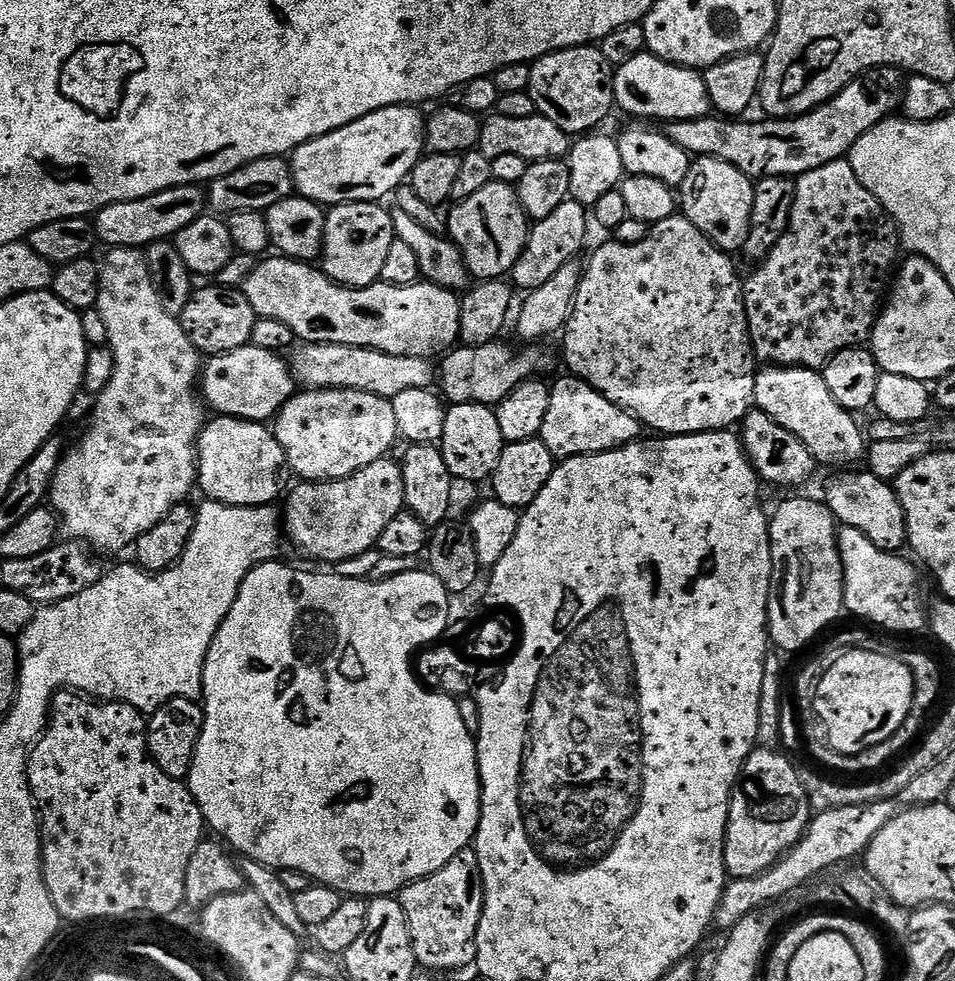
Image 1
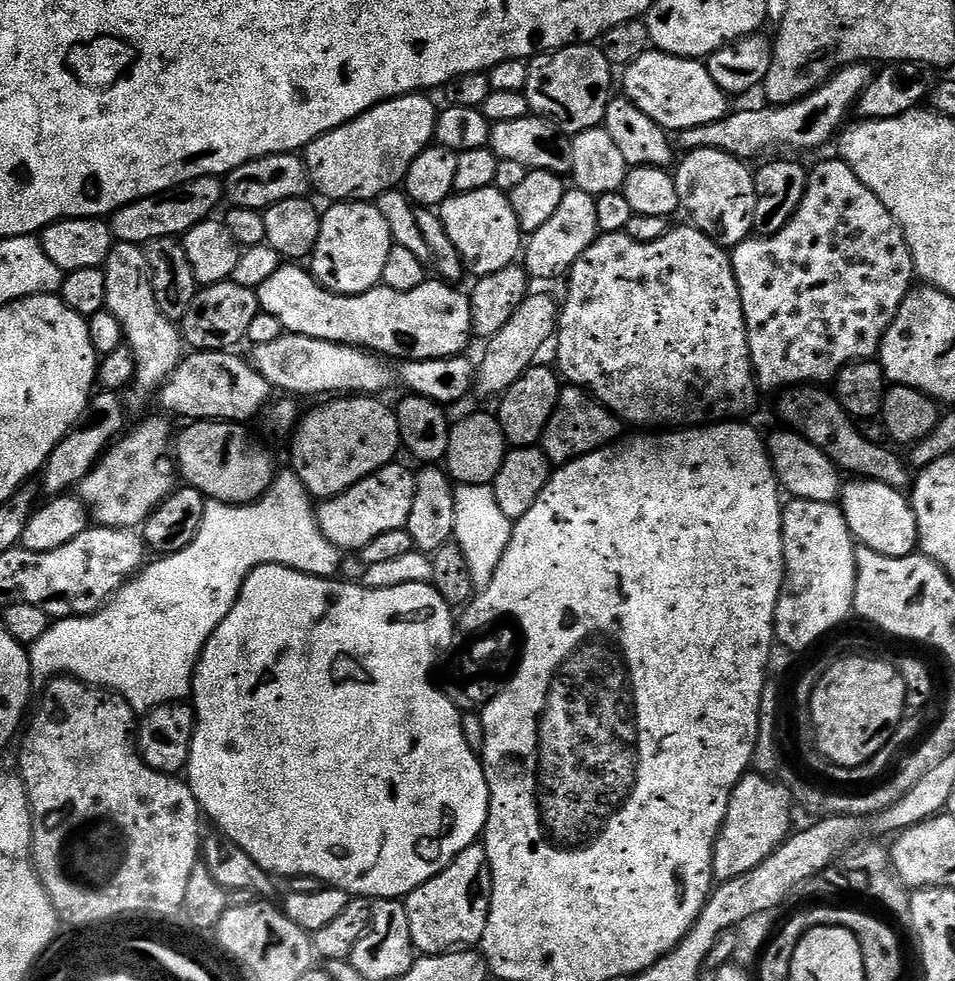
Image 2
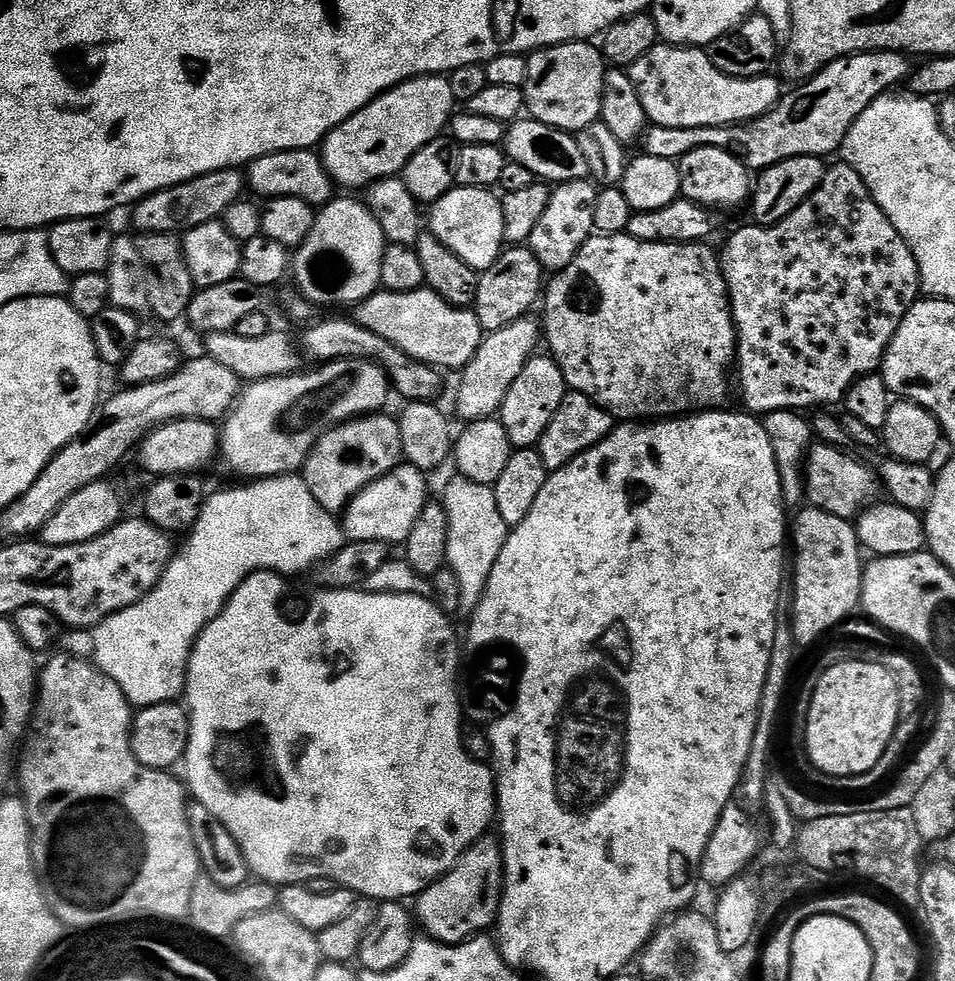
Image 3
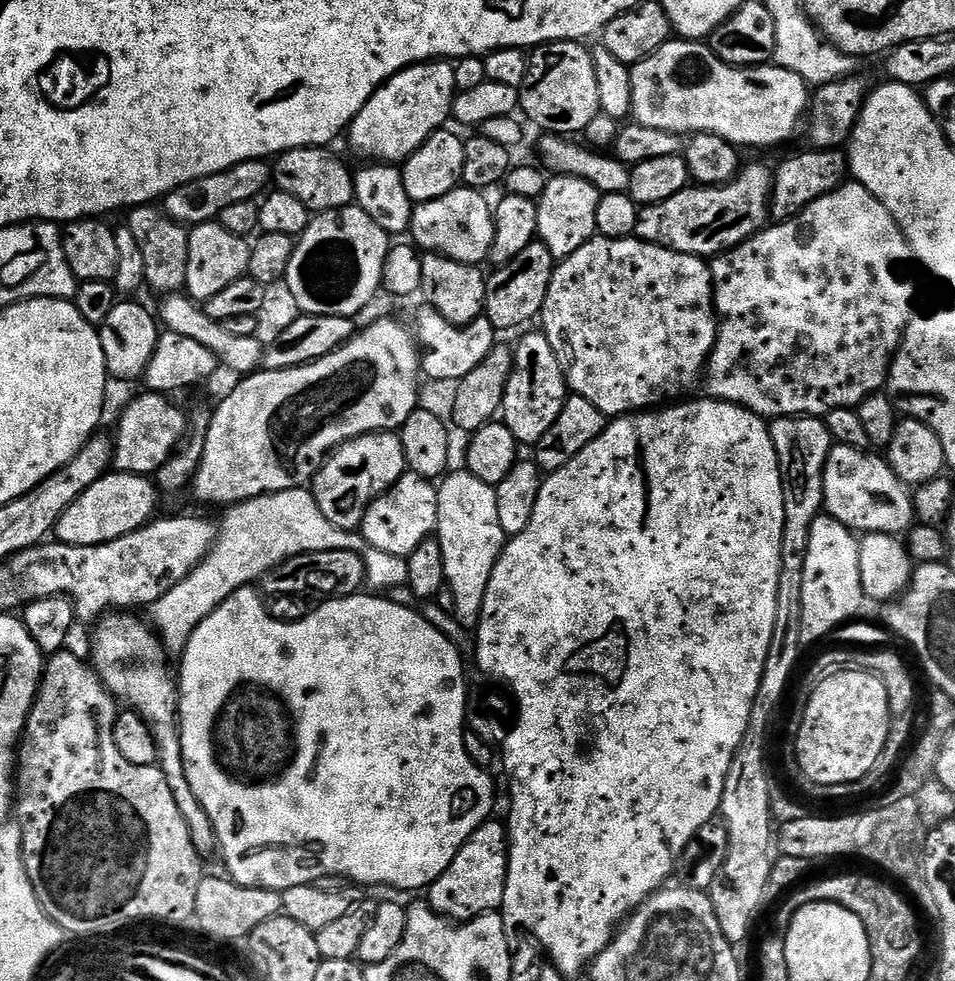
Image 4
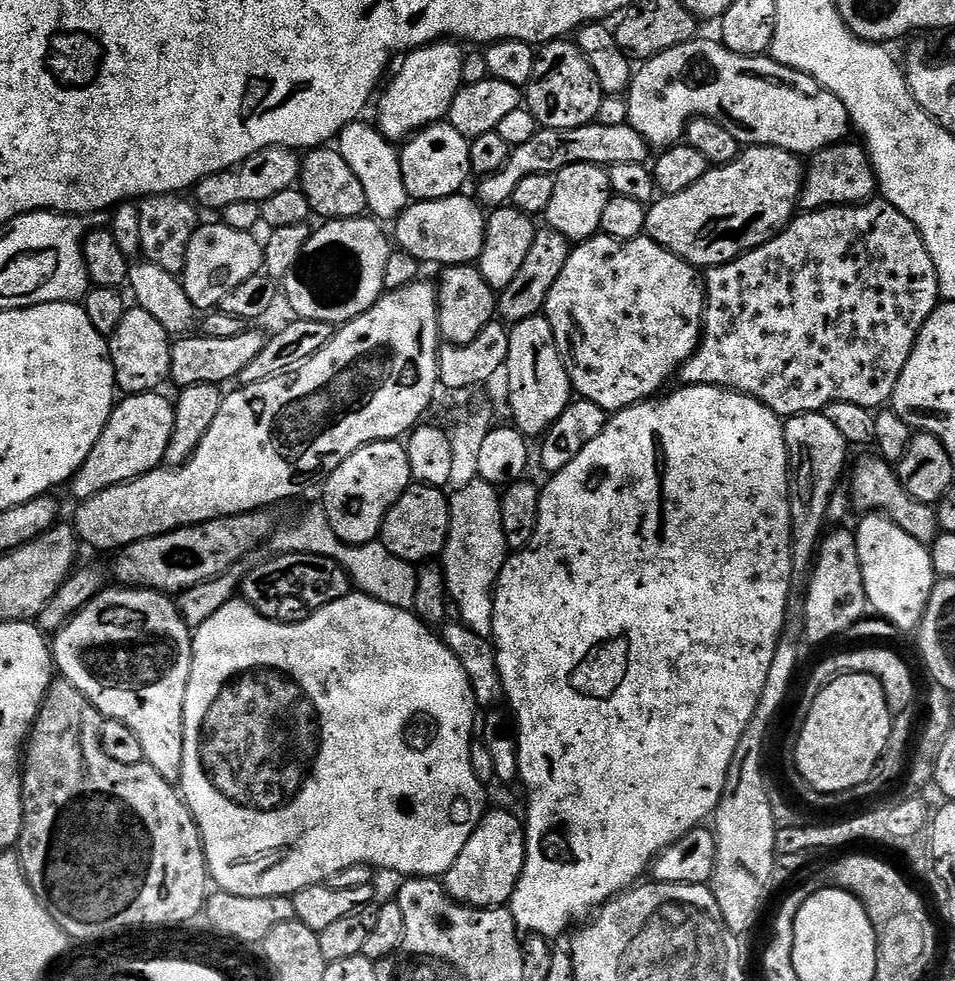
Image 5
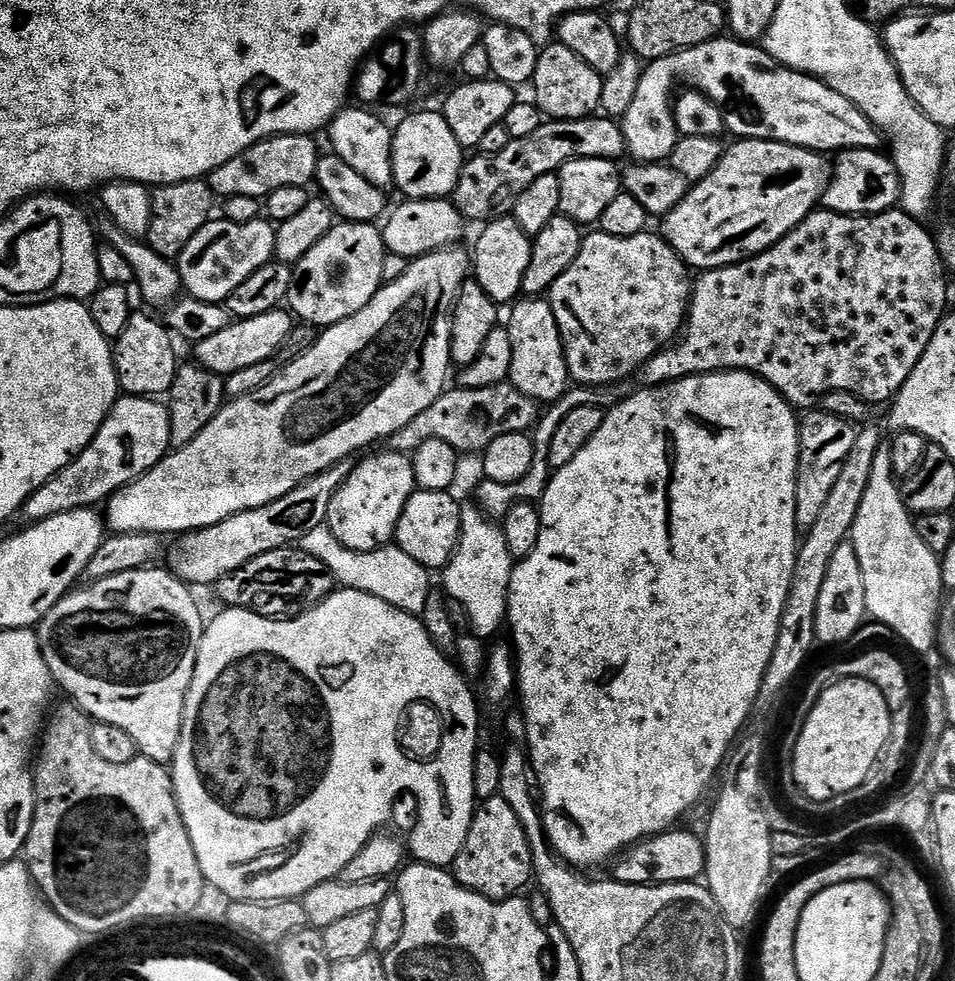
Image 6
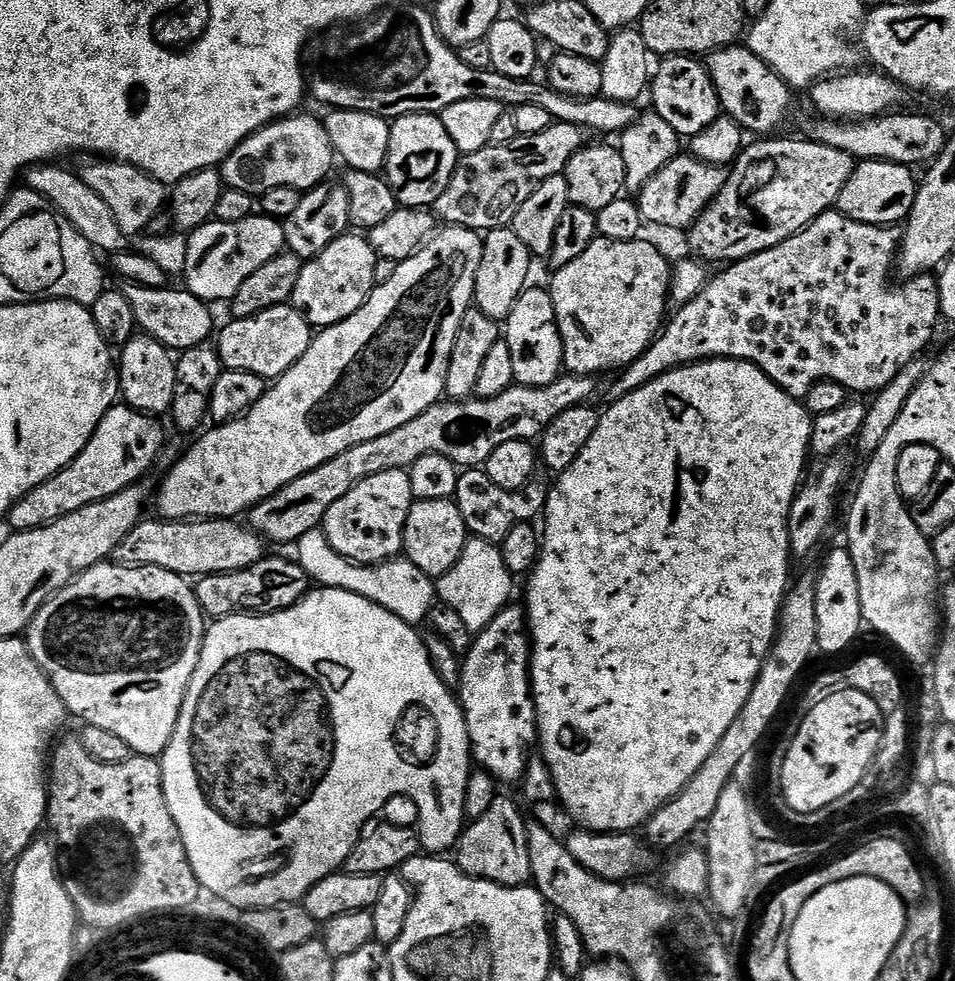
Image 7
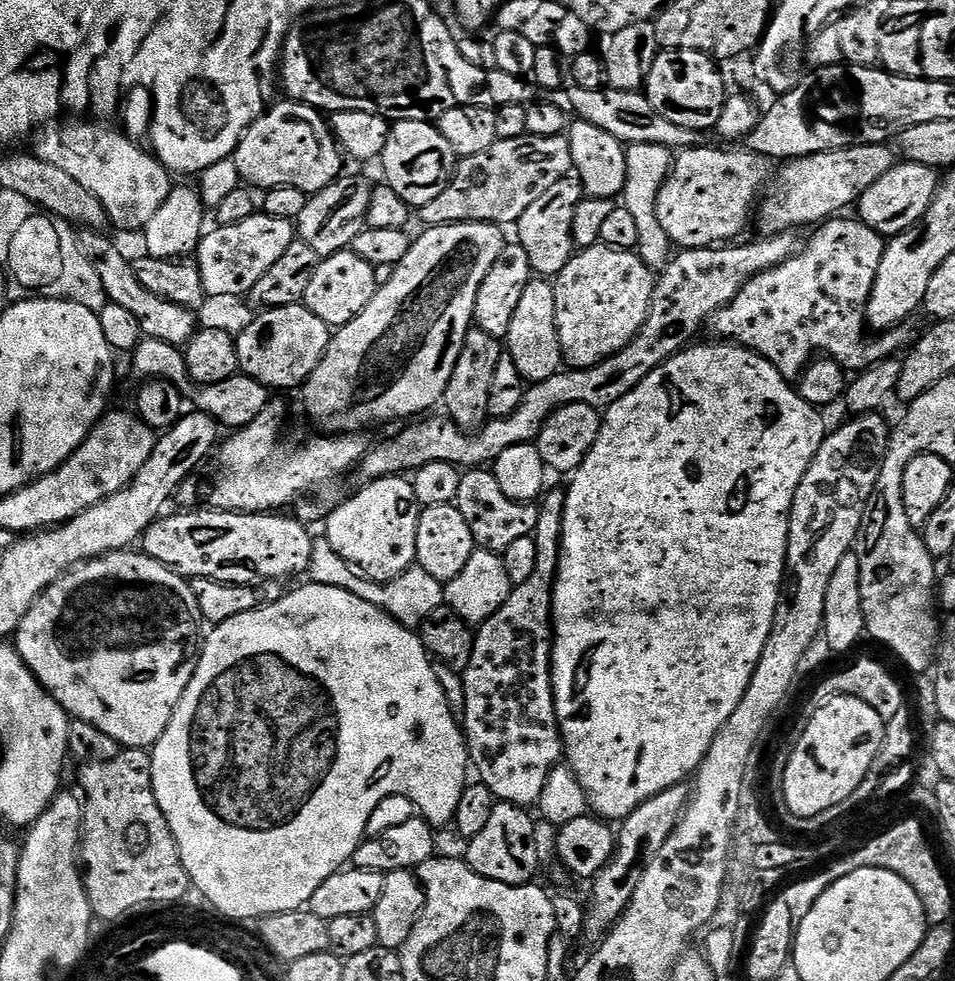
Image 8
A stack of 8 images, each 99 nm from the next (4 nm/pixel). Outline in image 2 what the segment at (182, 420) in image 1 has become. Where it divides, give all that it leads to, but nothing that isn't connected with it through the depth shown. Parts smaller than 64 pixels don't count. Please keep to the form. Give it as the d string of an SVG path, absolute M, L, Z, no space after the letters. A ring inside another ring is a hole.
M113 243L103 270L106 274L106 311L122 322L126 346L134 354L134 388L140 392L159 393L186 355L181 329L158 310L150 266L146 266L146 254L141 245ZM148 416L141 424L133 428L131 425L108 447L78 485L80 500L99 527L139 529L144 519L177 487L174 428L172 432L171 426L163 420L165 417L160 416Z

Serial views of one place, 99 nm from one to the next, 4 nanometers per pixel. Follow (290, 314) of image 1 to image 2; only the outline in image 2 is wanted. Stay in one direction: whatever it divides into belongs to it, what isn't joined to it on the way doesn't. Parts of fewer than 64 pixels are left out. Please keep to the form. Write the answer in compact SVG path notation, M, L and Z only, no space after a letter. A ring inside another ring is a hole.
M296 262L281 263L278 270L274 270L262 286L256 288L256 297L260 303L261 312L274 314L278 322L282 322L285 333L306 338L318 338L335 344L348 344L367 350L381 357L393 356L396 362L405 360L433 360L434 358L446 358L458 356L465 351L468 339L473 339L472 330L472 302L467 291L459 292L459 287L445 282L439 278L425 280L418 290L390 290L383 286L377 286L366 290L362 294L347 296L331 292L321 286L312 277L307 267Z

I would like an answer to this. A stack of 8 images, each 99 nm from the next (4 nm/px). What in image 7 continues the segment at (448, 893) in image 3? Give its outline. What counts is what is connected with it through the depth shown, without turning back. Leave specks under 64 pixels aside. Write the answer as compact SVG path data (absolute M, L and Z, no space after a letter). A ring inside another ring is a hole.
M497 795L494 806L461 832L460 842L454 849L454 862L467 876L476 876L479 880L489 880L507 888L527 885L532 879L528 824L519 806L508 796Z

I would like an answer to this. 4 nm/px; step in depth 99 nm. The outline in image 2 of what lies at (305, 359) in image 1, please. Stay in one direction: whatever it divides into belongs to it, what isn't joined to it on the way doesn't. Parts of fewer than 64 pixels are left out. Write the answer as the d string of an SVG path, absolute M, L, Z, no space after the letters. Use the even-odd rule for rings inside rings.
M285 334L274 342L266 342L262 346L255 346L251 349L250 363L266 378L266 382L280 394L291 394L293 397L300 396L320 396L322 398L326 392L328 394L363 394L365 396L379 397L380 392L384 392L394 384L394 372L387 368L385 361L379 355L373 354L367 350L351 346L348 344L335 344L326 342L318 338L306 338L305 336L294 336Z

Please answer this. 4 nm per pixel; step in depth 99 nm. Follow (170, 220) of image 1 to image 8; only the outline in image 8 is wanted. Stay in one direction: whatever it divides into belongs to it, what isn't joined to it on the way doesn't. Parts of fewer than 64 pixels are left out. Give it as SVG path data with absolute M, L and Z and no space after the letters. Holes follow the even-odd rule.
M291 98L271 105L244 129L234 159L241 181L256 190L294 186L311 194L330 186L345 171L345 157L325 113Z

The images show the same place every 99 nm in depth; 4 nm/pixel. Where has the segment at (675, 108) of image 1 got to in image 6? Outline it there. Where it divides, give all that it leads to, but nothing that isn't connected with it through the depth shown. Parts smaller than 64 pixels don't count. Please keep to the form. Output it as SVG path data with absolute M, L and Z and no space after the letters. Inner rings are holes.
M717 38L710 42L702 42L702 46L687 48L666 58L658 58L645 67L642 78L638 82L638 90L630 102L630 110L626 110L622 118L624 141L628 147L627 155L632 156L633 161L642 164L659 164L671 157L678 139L672 106L674 93L681 86L706 94L706 98L718 104L724 111L725 129L729 133L733 132L733 137L736 138L786 142L821 154L839 154L846 148L879 149L881 147L880 129L874 127L870 118L866 118L866 114L862 114L862 110L858 110L858 106L854 106L850 98L842 98L838 90L830 90L830 86L826 86L813 76L782 66L777 60L770 58L770 54L764 51L763 47L755 43L735 38L724 39Z

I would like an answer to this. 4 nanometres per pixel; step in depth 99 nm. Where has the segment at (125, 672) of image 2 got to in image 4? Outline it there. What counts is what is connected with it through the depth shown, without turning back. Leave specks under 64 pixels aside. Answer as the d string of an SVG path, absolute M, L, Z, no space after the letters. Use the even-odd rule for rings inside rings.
M308 488L282 490L250 498L241 504L231 505L225 512L228 513L218 520L216 545L203 563L189 576L182 578L178 586L162 594L156 604L151 605L151 623L169 653L183 653L196 627L239 588L255 585L282 562L301 554L354 550L366 562L367 587L380 594L387 593L384 592L387 588L403 589L408 583L408 562L405 557L386 554L386 550L374 550L368 546L359 531L347 532L334 526L334 522L330 522L330 518L322 514L322 506L318 506Z

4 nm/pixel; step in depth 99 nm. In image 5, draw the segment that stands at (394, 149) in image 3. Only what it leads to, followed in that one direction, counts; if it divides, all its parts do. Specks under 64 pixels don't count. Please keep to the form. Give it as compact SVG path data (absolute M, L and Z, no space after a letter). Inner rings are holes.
M451 38L435 40L432 44L427 44L425 48L415 48L412 52L407 53L403 57L404 65L400 68L400 73L387 81L386 87L383 89L380 100L380 120L378 119L378 127L386 139L393 142L407 141L408 137L416 135L424 128L429 128L431 124L441 123L447 117L450 106L454 102L454 98L459 94L460 89L464 87L465 82L462 78L462 62L464 61L466 52L457 41Z

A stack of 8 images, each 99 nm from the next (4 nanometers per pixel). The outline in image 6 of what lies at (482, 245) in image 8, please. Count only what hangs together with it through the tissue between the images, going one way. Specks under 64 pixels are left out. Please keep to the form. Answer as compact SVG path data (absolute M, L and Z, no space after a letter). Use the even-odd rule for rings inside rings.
M460 246L442 248L439 252L431 252L431 254L428 256L415 257L415 259L409 263L406 274L402 274L402 278L398 278L398 282L390 282L389 284L384 284L381 286L378 290L378 294L374 294L374 298L371 300L371 302L366 306L362 306L362 310L358 310L358 314L354 314L342 322L332 324L328 328L323 329L323 331L317 335L316 340L308 348L303 349L303 351L299 353L300 357L298 357L297 360L290 361L285 368L281 367L279 371L277 371L276 375L273 376L271 380L267 380L267 382L264 383L261 388L254 390L245 396L238 396L229 399L227 403L225 403L224 407L220 409L218 415L215 416L210 422L210 426L206 426L202 430L202 434L198 434L198 438L194 438L194 442L190 442L186 446L169 451L168 455L163 456L163 458L161 458L156 465L149 470L149 472L139 476L133 484L128 484L125 488L119 488L114 495L108 497L106 507L102 512L103 519L106 521L107 531L112 534L138 534L139 532L155 532L157 534L165 534L164 532L176 532L175 534L187 534L189 532L197 532L203 528L214 526L218 522L226 522L226 518L230 518L234 514L242 514L246 510L254 510L258 506L266 506L270 502L274 502L286 494L290 494L290 490L294 490L298 487L298 485L306 483L311 476L322 474L327 468L333 468L338 462L355 457L355 452L361 451L360 453L363 453L365 450L368 450L363 450L363 448L370 447L375 440L380 440L380 442L387 441L388 437L392 436L398 430L402 430L402 426L406 426L406 422L410 422L414 418L418 418L418 414L422 414L422 410L426 410L426 406L430 406L439 396L441 396L443 392L446 391L447 384L444 383L446 383L448 380L448 368L451 369L453 367L452 355L450 354L450 338L452 337L452 307L455 306L456 299L460 293L460 288L464 284L464 281L469 279L469 276L470 256L469 253L467 256L467 254L460 249Z

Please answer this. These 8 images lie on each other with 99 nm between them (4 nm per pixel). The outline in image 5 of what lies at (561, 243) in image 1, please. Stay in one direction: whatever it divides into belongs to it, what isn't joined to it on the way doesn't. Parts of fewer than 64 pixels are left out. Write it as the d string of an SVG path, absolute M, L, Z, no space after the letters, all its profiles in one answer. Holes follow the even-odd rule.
M571 164L555 173L554 194L550 206L542 213L547 227L558 230L569 242L583 242L592 239L600 232L602 214L606 211L606 202L614 195L609 169L599 164Z

